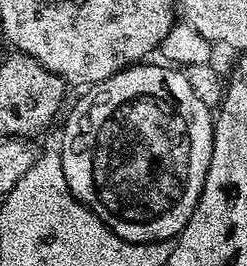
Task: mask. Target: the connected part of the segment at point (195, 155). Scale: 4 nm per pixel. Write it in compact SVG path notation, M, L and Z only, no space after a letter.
M160 63L161 65L149 64L130 65L129 68L111 75L106 81L101 81L98 85L88 86L82 92L85 94L74 103L73 110L70 111L69 118L65 121L65 130L61 133L61 146L59 146L63 175L67 175L67 187L71 187L73 196L82 201L111 232L135 243L172 242L177 234L183 231L187 219L191 219L191 215L199 203L199 195L203 191L207 167L211 163L211 147L213 146L214 114L195 95L184 72L180 68L170 67L165 63Z

